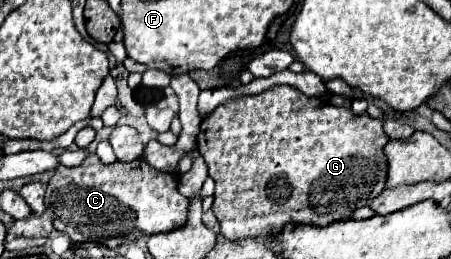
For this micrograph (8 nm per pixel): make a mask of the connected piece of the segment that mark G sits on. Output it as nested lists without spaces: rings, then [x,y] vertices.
[[[286,84],[274,86],[274,88],[264,90],[262,94],[256,94],[256,96],[246,96],[246,98],[242,96],[242,98],[236,98],[236,100],[228,100],[226,104],[218,106],[210,116],[206,116],[202,120],[200,134],[198,134],[198,150],[200,150],[200,154],[204,156],[204,160],[208,164],[208,174],[216,182],[212,212],[218,218],[222,236],[226,236],[230,240],[246,240],[246,238],[252,238],[252,240],[274,240],[274,236],[280,234],[282,228],[286,224],[290,224],[290,222],[292,224],[310,224],[310,226],[328,226],[332,222],[348,218],[352,210],[366,206],[374,196],[378,196],[384,190],[386,158],[382,154],[382,148],[384,148],[384,144],[388,140],[390,138],[382,130],[382,120],[374,120],[368,114],[356,116],[352,110],[336,108],[336,106],[332,106],[326,100],[308,98],[298,88],[292,88],[292,86],[286,86]]]

